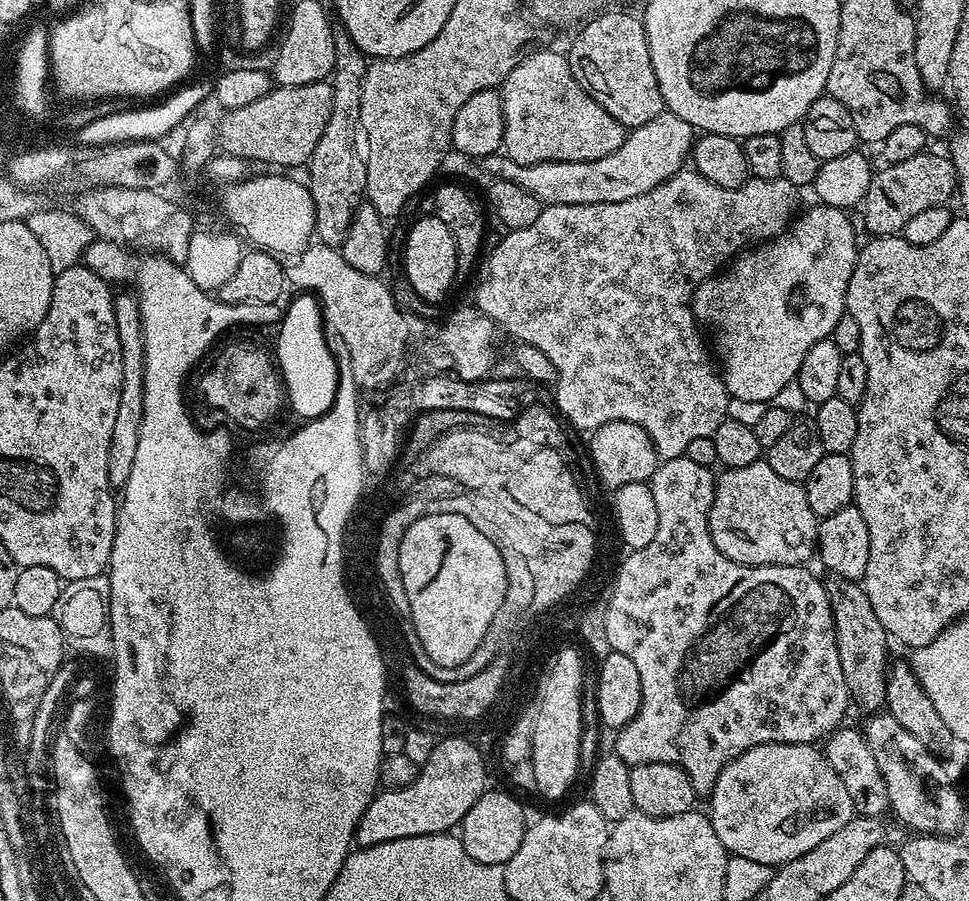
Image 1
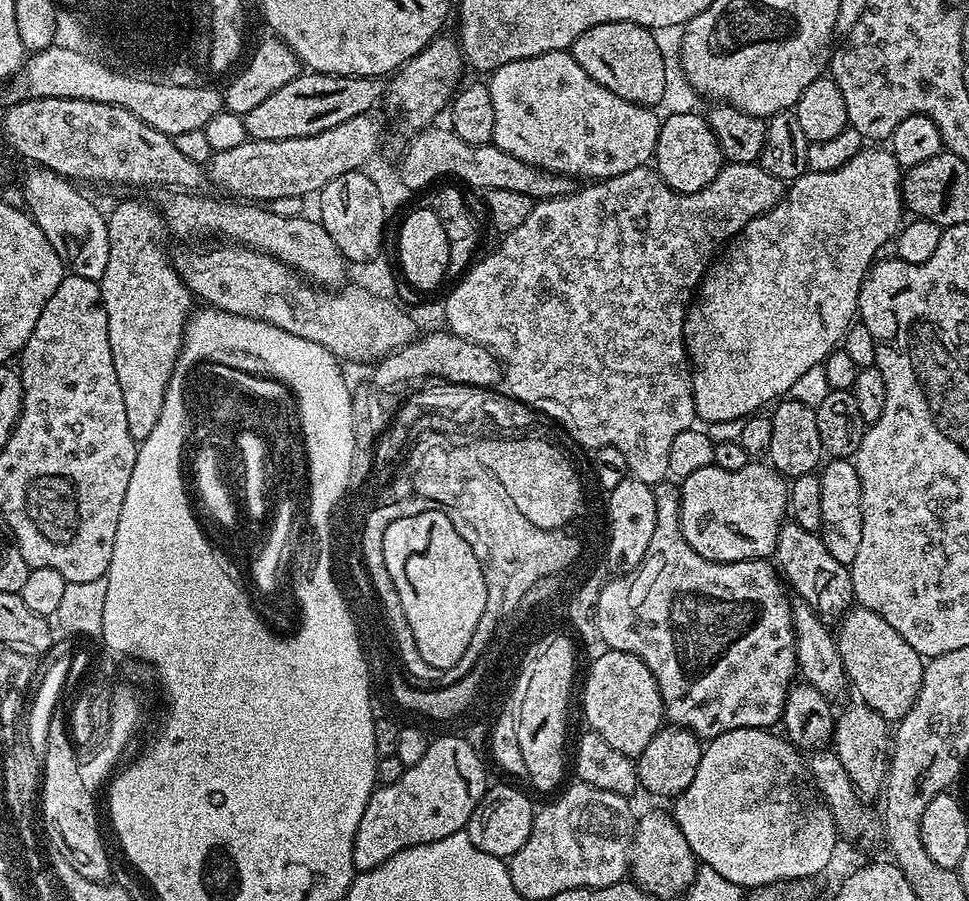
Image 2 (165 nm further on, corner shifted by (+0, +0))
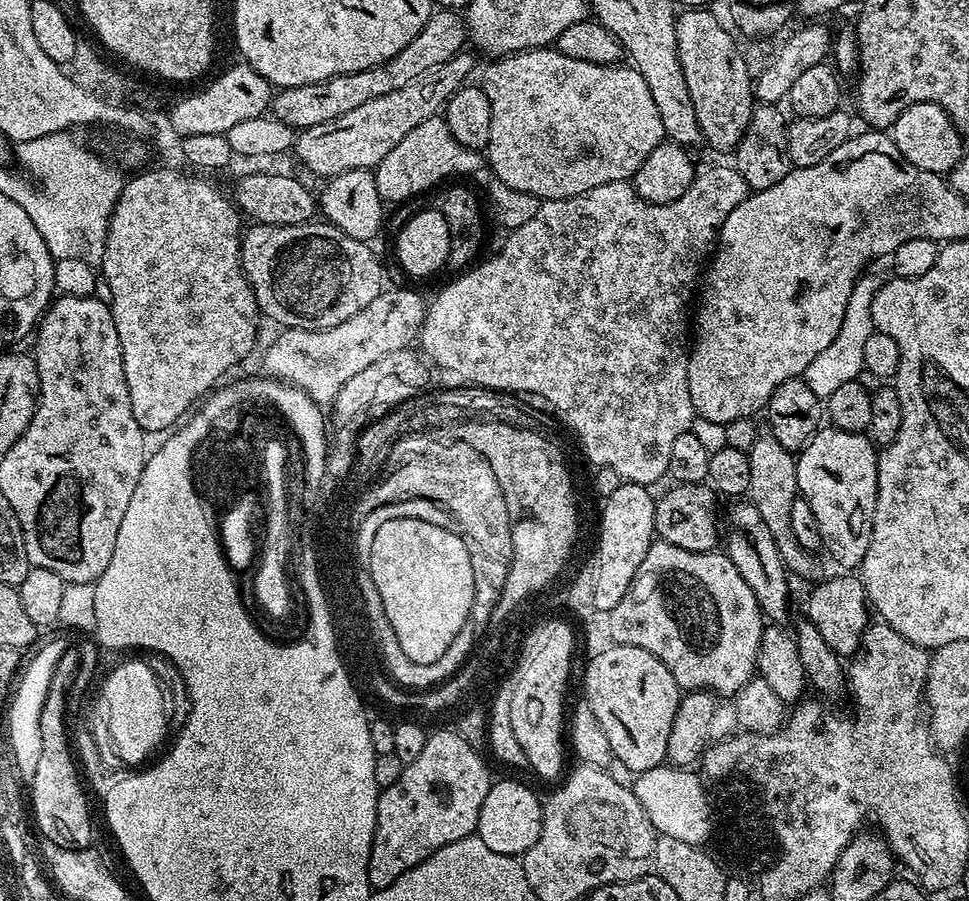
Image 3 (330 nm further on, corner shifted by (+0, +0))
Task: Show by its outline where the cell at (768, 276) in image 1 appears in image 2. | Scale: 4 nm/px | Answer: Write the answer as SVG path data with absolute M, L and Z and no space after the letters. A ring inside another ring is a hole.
M865 147L861 152L858 153L857 156L850 158L850 162L846 162L846 166L842 166L838 170L830 170L829 172L807 171L803 176L799 176L798 179L791 181L791 183L787 185L786 191L783 193L781 200L779 200L779 202L777 202L777 204L773 206L769 212L766 212L763 216L759 216L758 218L751 220L751 222L746 225L746 227L744 227L742 238L737 239L735 243L733 243L731 247L727 249L729 252L726 253L724 257L721 255L719 259L717 259L715 263L709 267L708 271L704 273L704 278L700 281L694 293L694 299L691 301L690 307L688 309L688 315L684 318L684 346L688 349L690 364L694 369L692 372L692 393L696 399L696 415L701 421L704 419L704 422L712 424L722 420L739 420L741 418L747 418L753 414L759 413L761 409L763 409L760 408L763 406L763 404L769 403L768 405L771 405L773 402L779 401L785 394L788 394L792 385L794 385L794 382L798 381L798 378L801 378L802 374L806 373L806 370L810 370L811 367L816 365L823 365L826 359L828 359L828 356L831 355L833 349L835 349L837 345L843 341L844 331L848 329L849 324L853 323L854 317L857 315L858 305L860 302L860 288L864 285L864 277L868 275L869 268L872 267L874 261L877 259L876 251L878 251L879 248L887 242L887 240L889 243L889 241L895 237L896 233L900 231L902 227L902 221L906 216L906 209L902 203L902 169L900 165L896 163L896 160L893 158L891 151L884 149L883 152L883 150L880 148L883 147Z

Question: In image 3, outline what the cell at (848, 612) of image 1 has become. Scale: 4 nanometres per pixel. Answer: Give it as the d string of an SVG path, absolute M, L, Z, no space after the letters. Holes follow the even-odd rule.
M771 434L757 435L753 448L748 452L748 461L750 462L750 486L746 493L747 499L762 514L762 522L766 522L770 535L774 538L774 546L778 546L778 554L782 558L785 568L793 577L801 576L802 579L812 582L817 579L816 576L816 559L813 553L808 552L802 546L798 546L798 538L794 538L794 529L790 526L790 509L793 508L794 502L798 498L798 470L796 469L796 456L778 442Z

